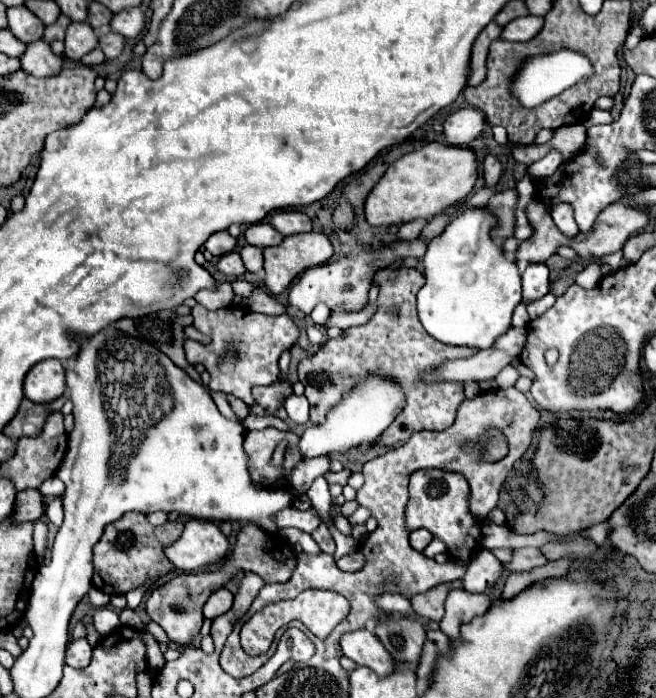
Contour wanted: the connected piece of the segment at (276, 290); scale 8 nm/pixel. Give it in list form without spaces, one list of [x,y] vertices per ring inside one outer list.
[[[303,233],[303,235],[289,235],[283,239],[281,245],[263,249],[263,255],[265,255],[265,273],[267,273],[265,287],[269,289],[271,295],[277,296],[283,293],[291,285],[291,281],[303,271],[327,263],[333,255],[333,245],[323,233]]]

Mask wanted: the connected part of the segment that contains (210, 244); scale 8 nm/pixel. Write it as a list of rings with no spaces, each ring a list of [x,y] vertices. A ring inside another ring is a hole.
[[[219,231],[219,233],[213,233],[207,243],[205,243],[205,249],[211,251],[215,257],[221,257],[223,253],[231,253],[237,245],[237,239],[231,237],[227,231]]]

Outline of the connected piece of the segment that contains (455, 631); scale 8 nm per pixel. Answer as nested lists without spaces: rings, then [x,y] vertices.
[[[451,589],[445,601],[445,617],[441,619],[441,631],[447,633],[449,639],[459,637],[459,625],[471,621],[477,615],[483,615],[491,607],[491,599],[487,595],[473,595],[463,589]]]

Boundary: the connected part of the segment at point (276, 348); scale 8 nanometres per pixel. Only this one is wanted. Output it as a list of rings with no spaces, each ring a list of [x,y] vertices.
[[[195,305],[191,311],[195,319],[195,327],[211,337],[209,345],[201,345],[193,339],[185,341],[185,353],[187,361],[201,363],[207,373],[211,375],[209,389],[211,391],[223,391],[231,393],[237,399],[241,399],[247,407],[253,407],[255,401],[251,397],[253,385],[271,385],[279,379],[279,367],[277,361],[283,351],[291,349],[299,337],[299,329],[291,321],[287,313],[283,315],[263,315],[253,313],[247,309],[223,307],[217,311],[209,311],[203,305]]]

